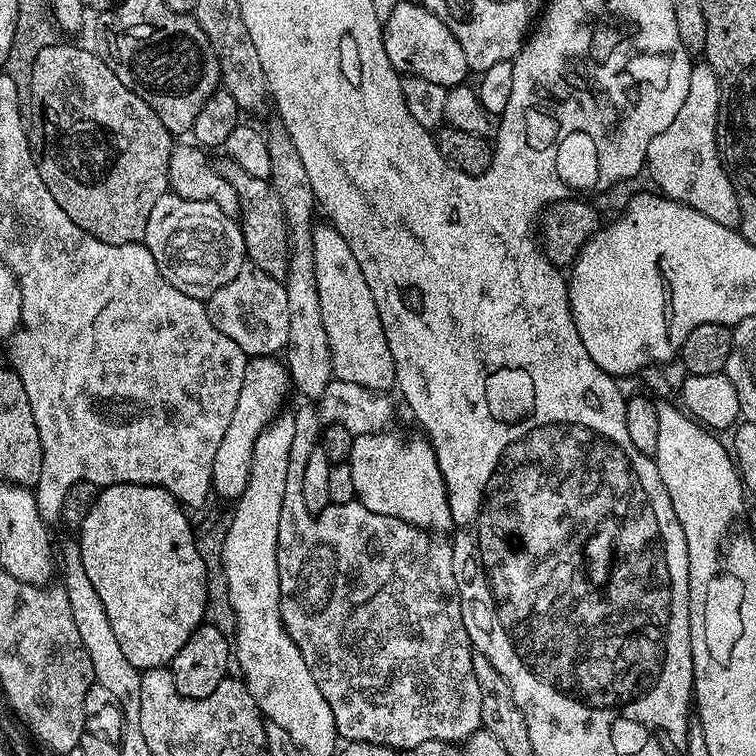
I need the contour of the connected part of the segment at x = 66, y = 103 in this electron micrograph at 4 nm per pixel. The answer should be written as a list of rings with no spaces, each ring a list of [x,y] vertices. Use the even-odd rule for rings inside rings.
[[[56,43],[46,46],[36,58],[35,83],[35,132],[28,141],[32,148],[32,157],[36,163],[38,174],[42,174],[42,182],[46,182],[46,190],[54,194],[54,202],[66,210],[68,217],[82,230],[86,230],[94,238],[107,244],[139,244],[146,234],[146,222],[150,222],[150,210],[169,191],[168,171],[170,170],[170,156],[174,147],[173,133],[162,126],[162,118],[157,114],[151,103],[139,96],[136,88],[128,88],[118,74],[109,66],[107,59],[95,51],[84,53],[72,48],[60,48]]]

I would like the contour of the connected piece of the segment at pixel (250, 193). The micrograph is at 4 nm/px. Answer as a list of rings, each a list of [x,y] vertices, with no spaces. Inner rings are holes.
[[[221,158],[215,161],[214,166],[230,186],[234,186],[234,194],[238,194],[240,210],[238,223],[240,233],[244,239],[244,255],[247,263],[266,270],[275,280],[283,281],[288,274],[288,259],[290,258],[290,246],[288,245],[288,227],[286,226],[286,214],[282,210],[282,202],[271,183],[262,178],[254,178],[254,174],[246,174],[238,162]]]

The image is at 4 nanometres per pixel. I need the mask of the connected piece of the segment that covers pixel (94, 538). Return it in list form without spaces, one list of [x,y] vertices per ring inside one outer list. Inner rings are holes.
[[[110,484],[101,487],[96,493],[94,506],[90,506],[90,514],[86,514],[86,522],[82,522],[78,529],[78,543],[82,566],[86,570],[86,578],[90,578],[90,586],[98,590],[98,598],[102,598],[102,606],[106,606],[106,618],[110,618],[110,627],[118,637],[118,646],[122,654],[126,654],[126,662],[138,669],[163,668],[182,650],[186,638],[194,634],[199,624],[205,623],[204,607],[208,601],[206,594],[206,566],[198,554],[196,545],[197,533],[192,533],[192,524],[188,521],[189,513],[182,507],[180,501],[174,499],[165,488],[156,488],[153,484]]]

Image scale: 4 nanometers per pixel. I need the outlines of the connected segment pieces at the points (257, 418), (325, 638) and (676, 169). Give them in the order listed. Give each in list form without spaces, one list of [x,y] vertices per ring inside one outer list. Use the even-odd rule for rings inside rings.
[[[254,356],[246,366],[246,378],[242,378],[242,390],[238,393],[238,403],[234,406],[234,415],[230,417],[230,426],[222,437],[222,443],[214,453],[212,471],[212,491],[224,500],[235,502],[246,490],[250,478],[250,466],[254,454],[254,444],[265,428],[281,415],[284,399],[290,393],[290,377],[287,363],[276,356]]]
[[[333,378],[327,384],[326,390],[323,391],[317,404],[306,402],[298,410],[295,409],[294,442],[290,445],[290,466],[286,470],[286,494],[282,498],[282,514],[278,518],[280,609],[282,610],[282,622],[286,626],[290,638],[294,638],[298,650],[302,650],[302,658],[306,658],[306,666],[310,666],[310,674],[314,674],[314,682],[318,682],[318,690],[322,690],[322,698],[326,698],[327,705],[334,712],[337,737],[344,742],[357,740],[358,742],[381,744],[387,748],[397,750],[403,750],[403,748],[411,750],[422,746],[422,742],[434,742],[435,740],[445,742],[457,742],[456,740],[460,740],[460,742],[464,742],[475,732],[481,731],[482,728],[482,694],[478,690],[478,678],[474,678],[474,662],[472,661],[474,649],[472,643],[468,640],[466,626],[462,622],[462,606],[460,605],[460,595],[454,578],[454,554],[452,553],[451,543],[431,531],[416,528],[398,518],[390,518],[386,514],[374,514],[374,510],[366,510],[366,506],[362,506],[359,502],[350,504],[331,503],[326,510],[315,514],[310,510],[306,510],[306,502],[302,502],[302,474],[308,461],[308,453],[313,452],[318,447],[325,427],[334,423],[341,424],[348,429],[354,438],[385,431],[391,425],[389,423],[394,416],[394,406],[388,398],[390,397],[385,393],[370,391],[368,388],[357,386],[352,382],[342,382]],[[406,586],[408,586],[408,592],[412,592],[412,594],[416,594],[418,590],[410,590],[410,588],[436,586],[436,590],[432,590],[432,592],[436,592],[436,638],[432,638],[430,642],[427,642],[427,644],[434,644],[432,648],[416,648],[416,644],[421,643],[412,640],[412,632],[408,632],[409,626],[400,624],[400,622],[404,622],[404,620],[400,620],[400,614],[406,612],[404,604],[406,604],[406,600],[410,596],[400,598],[398,594],[406,592]]]
[[[696,62],[690,74],[690,90],[686,90],[686,102],[682,102],[682,110],[678,110],[678,118],[662,130],[650,142],[647,163],[652,170],[656,182],[655,187],[663,195],[672,200],[680,200],[694,210],[706,214],[706,218],[714,218],[714,222],[722,222],[722,226],[736,228],[740,223],[740,203],[736,197],[736,185],[720,158],[720,150],[716,146],[716,125],[720,118],[720,79],[707,62]]]

